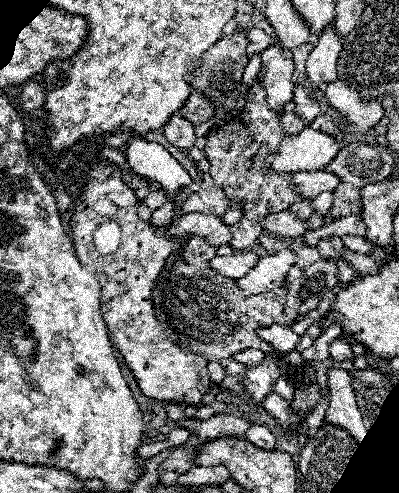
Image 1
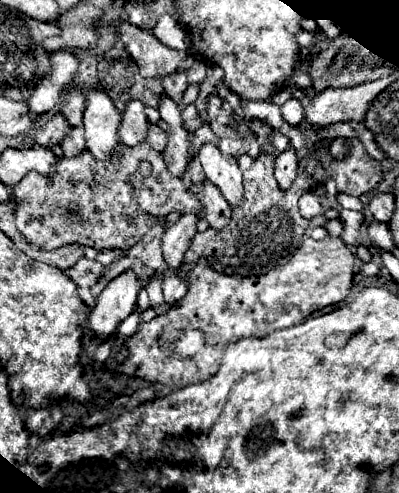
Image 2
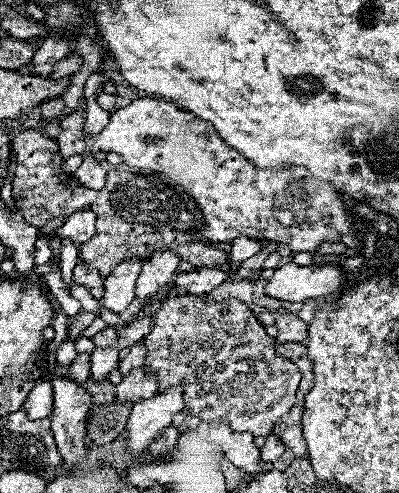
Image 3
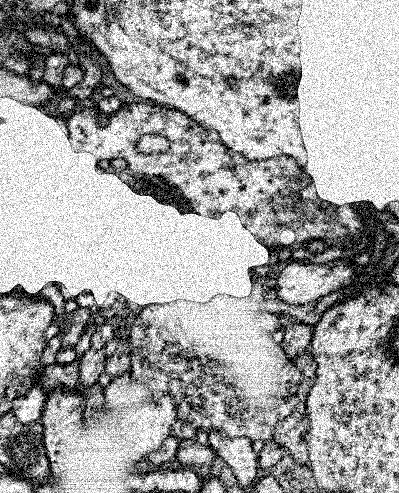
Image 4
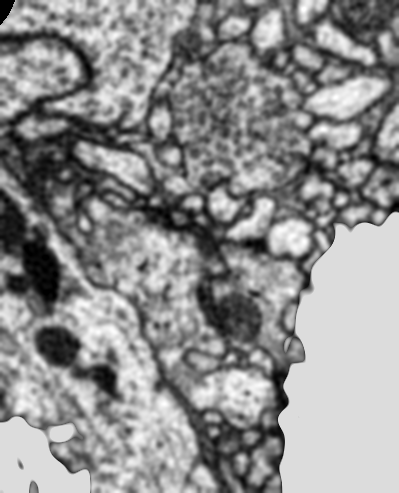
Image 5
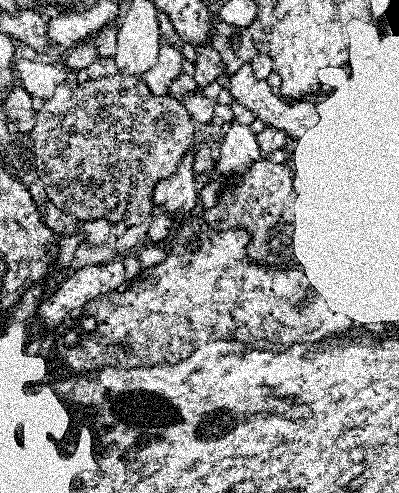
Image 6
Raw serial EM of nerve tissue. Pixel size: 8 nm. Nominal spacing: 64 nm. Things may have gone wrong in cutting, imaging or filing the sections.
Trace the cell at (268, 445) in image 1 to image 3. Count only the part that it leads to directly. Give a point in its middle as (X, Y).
(52, 111)

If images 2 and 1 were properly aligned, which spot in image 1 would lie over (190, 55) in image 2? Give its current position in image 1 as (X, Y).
(387, 241)

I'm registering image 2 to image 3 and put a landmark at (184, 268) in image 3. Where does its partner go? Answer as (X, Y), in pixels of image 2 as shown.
(196, 225)

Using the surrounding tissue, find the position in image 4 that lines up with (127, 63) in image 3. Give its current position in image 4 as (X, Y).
(127, 70)

